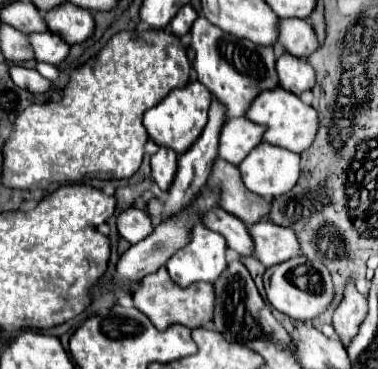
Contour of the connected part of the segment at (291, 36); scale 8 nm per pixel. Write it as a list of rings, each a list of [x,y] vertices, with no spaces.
[[[280,19],[278,45],[294,57],[310,57],[318,47],[314,29],[306,19]]]

